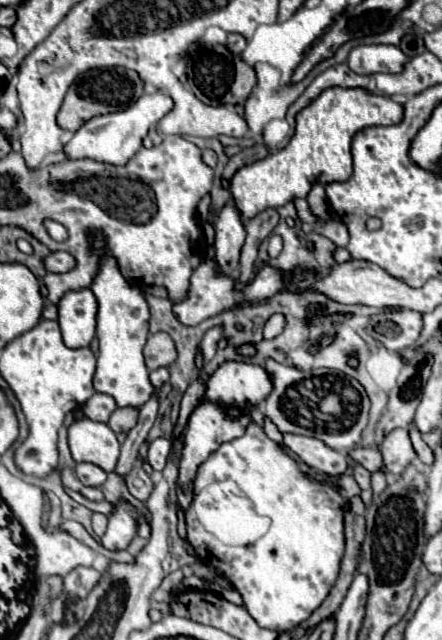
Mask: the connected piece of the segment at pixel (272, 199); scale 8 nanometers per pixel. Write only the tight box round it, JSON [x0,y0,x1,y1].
[230,87,402,219]

